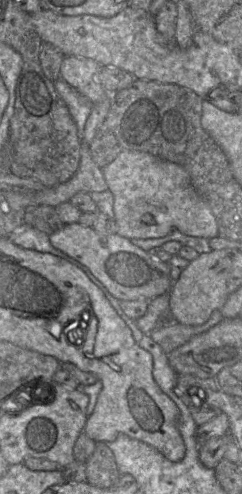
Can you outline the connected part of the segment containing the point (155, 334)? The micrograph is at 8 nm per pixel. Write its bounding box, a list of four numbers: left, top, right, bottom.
[149,310,224,355]

